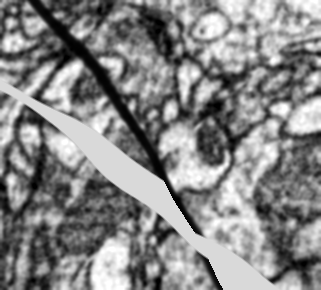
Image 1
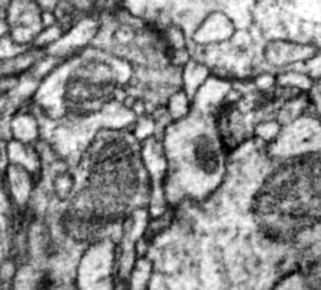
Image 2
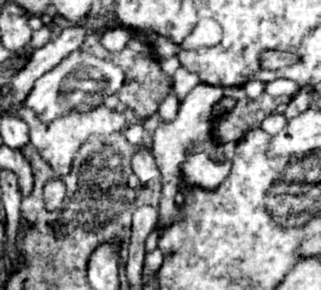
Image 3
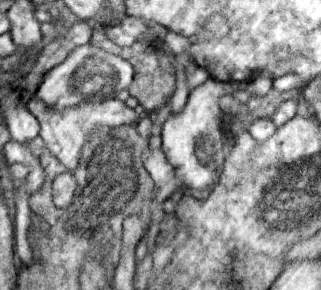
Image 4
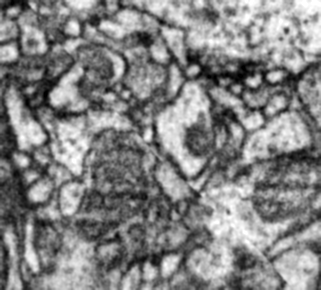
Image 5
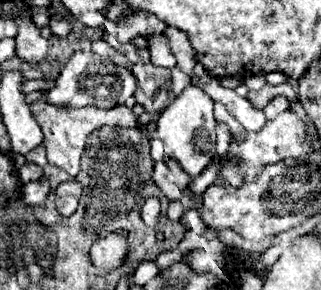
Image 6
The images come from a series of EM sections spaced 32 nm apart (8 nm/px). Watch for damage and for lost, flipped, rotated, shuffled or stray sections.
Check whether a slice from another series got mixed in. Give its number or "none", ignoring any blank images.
none

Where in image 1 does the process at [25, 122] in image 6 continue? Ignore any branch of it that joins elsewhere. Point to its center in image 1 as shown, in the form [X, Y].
[29, 134]

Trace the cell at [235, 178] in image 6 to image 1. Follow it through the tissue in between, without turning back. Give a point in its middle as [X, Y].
[319, 114]

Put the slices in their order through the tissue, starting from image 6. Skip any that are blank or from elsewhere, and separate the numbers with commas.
6, 5, 4, 3, 2, 1

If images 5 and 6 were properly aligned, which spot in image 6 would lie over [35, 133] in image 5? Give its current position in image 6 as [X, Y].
[32, 132]

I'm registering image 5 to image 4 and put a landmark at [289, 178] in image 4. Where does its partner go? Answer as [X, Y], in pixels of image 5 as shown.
[282, 170]

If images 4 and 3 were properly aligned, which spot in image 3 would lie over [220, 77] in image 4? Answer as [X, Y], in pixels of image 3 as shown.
[211, 83]

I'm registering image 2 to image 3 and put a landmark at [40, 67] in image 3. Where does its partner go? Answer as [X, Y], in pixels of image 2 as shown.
[49, 61]

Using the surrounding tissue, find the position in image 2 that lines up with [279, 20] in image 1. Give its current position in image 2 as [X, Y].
[282, 25]

